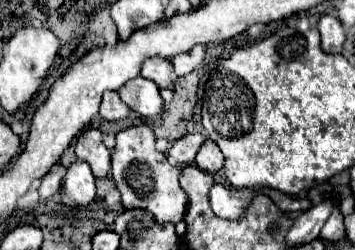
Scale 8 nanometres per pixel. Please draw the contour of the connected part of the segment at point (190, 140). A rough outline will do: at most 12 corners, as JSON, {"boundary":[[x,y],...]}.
{"boundary":[[188,134],[174,142],[168,156],[176,164],[192,164],[204,134]]}

